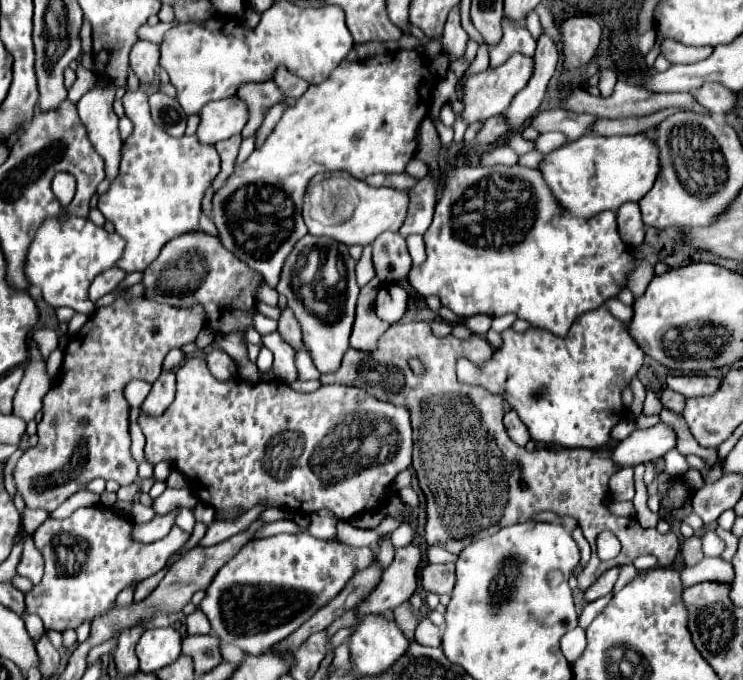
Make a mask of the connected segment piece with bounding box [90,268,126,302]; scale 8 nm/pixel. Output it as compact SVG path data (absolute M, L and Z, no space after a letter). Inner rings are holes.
M112 268L112 270L106 270L102 274L98 274L90 286L90 300L96 302L98 298L102 298L104 294L112 292L122 280L124 280L126 272L120 270L120 268Z

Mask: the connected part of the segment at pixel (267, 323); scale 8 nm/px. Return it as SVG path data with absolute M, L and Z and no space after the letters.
M259 312L254 317L254 328L260 335L266 335L277 330L278 323L275 320L265 317Z

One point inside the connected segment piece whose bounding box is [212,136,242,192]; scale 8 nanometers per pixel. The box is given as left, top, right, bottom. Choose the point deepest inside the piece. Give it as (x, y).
(228, 149)

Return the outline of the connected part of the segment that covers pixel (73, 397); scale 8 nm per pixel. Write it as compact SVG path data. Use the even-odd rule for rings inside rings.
M122 290L114 300L114 304L96 310L94 316L82 326L82 330L70 336L68 348L64 352L60 382L46 394L44 416L38 422L38 444L20 456L14 470L16 488L22 494L26 506L44 508L52 512L66 498L82 490L94 478L114 480L120 486L126 486L136 478L138 464L130 454L130 432L128 432L130 406L122 390L130 380L134 379L154 383L160 376L166 354L172 348L180 348L188 342L194 342L202 328L204 328L204 310L200 310L200 306L174 308L164 306L160 302L152 302L142 296L128 300L126 292Z

